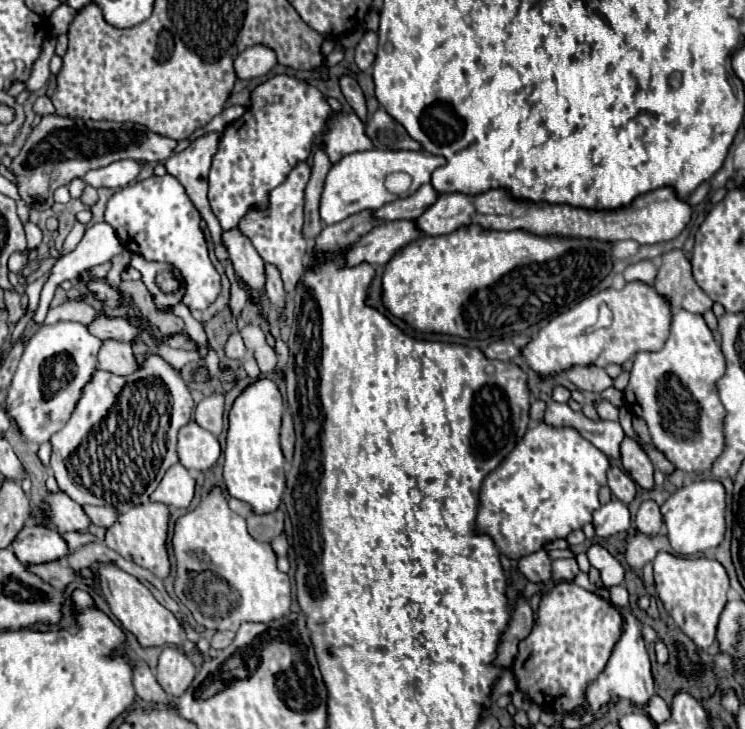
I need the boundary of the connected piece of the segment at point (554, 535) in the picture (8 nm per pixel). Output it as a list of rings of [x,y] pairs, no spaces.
[[[540,422],[538,426],[530,428],[516,448],[504,458],[504,462],[484,478],[476,516],[476,532],[490,536],[500,554],[504,554],[508,560],[520,560],[522,556],[534,554],[548,542],[566,538],[570,532],[592,522],[594,510],[600,508],[598,490],[602,484],[606,484],[608,466],[608,456],[584,440],[574,428],[556,428]]]

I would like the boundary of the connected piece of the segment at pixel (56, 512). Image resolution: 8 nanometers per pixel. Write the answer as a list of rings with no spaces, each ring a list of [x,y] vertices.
[[[50,494],[48,496],[48,504],[50,504],[50,512],[52,512],[52,522],[58,526],[58,532],[84,532],[90,528],[90,518],[84,512],[84,508],[74,502],[68,494]]]

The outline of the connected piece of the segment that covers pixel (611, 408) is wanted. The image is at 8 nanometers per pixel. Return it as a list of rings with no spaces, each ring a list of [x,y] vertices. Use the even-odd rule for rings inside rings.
[[[600,400],[600,402],[596,404],[596,412],[598,412],[598,416],[600,416],[602,420],[618,420],[620,408],[614,406],[614,404],[610,404],[608,400]]]

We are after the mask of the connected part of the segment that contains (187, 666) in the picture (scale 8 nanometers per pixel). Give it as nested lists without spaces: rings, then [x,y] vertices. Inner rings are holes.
[[[176,648],[162,650],[158,668],[156,668],[156,680],[168,696],[172,698],[182,696],[192,684],[194,674],[196,674],[196,668],[182,650],[176,650]]]

